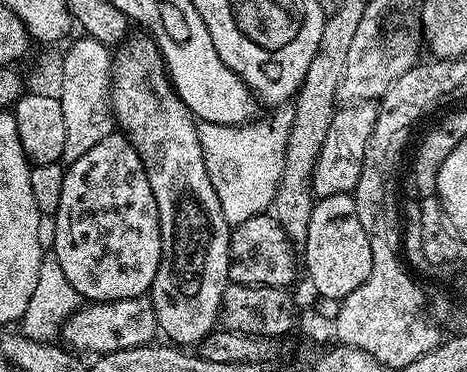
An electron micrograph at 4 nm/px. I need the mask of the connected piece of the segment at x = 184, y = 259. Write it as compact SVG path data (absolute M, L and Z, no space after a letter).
M146 33L128 34L121 43L114 48L111 57L111 110L114 114L116 124L121 128L122 134L126 135L135 147L135 151L143 158L143 168L149 177L149 189L153 189L153 201L157 201L157 217L159 218L159 228L161 229L161 265L157 269L157 277L153 277L153 285L149 292L152 307L156 313L158 330L164 335L167 334L172 344L183 349L191 349L203 342L203 338L216 330L221 319L223 309L223 295L229 286L229 276L231 274L231 232L232 224L225 221L225 213L221 213L221 203L217 201L217 193L213 189L213 183L209 181L209 173L205 169L205 157L201 153L201 143L199 141L199 128L197 120L192 115L190 109L179 99L179 94L172 87L167 73L167 67L163 63L163 54L160 53L155 40Z

